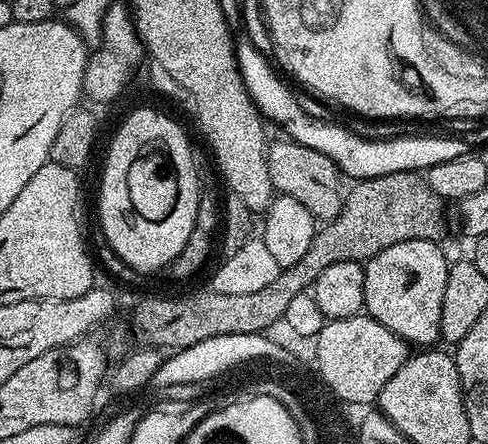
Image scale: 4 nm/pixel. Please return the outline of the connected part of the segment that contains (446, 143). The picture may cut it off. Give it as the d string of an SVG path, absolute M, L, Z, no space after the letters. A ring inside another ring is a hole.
M249 40L239 41L236 53L238 67L250 93L250 99L258 106L263 119L270 121L271 118L274 122L286 122L285 137L289 141L322 152L338 165L339 171L344 166L350 166L350 170L354 170L351 179L388 176L388 172L401 170L425 172L444 160L452 160L452 156L467 153L468 146L458 138L361 138L360 135L353 134L342 126L321 122L320 119L306 114L305 108L294 99L293 92L278 79L279 71L272 65L271 59L265 53L258 51Z

